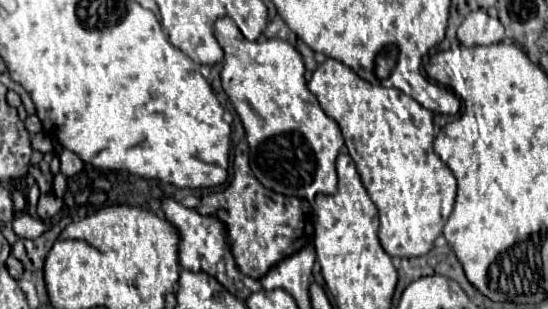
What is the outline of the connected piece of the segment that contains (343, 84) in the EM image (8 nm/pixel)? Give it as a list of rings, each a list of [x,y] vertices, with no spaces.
[[[326,59],[322,65],[316,67],[312,79],[308,81],[308,89],[316,95],[322,111],[338,123],[348,153],[354,159],[356,169],[362,177],[362,185],[366,187],[370,199],[378,207],[380,213],[378,237],[384,251],[390,257],[426,255],[432,249],[434,239],[442,233],[442,227],[452,213],[456,197],[456,179],[452,171],[440,161],[440,157],[434,153],[432,147],[434,141],[432,113],[398,89],[370,85],[368,81],[360,79],[350,67],[346,67],[336,59]]]

